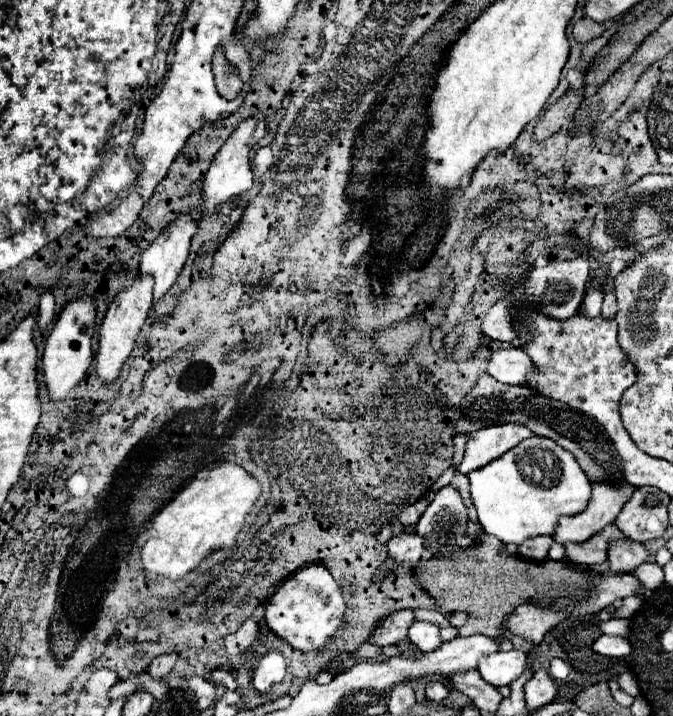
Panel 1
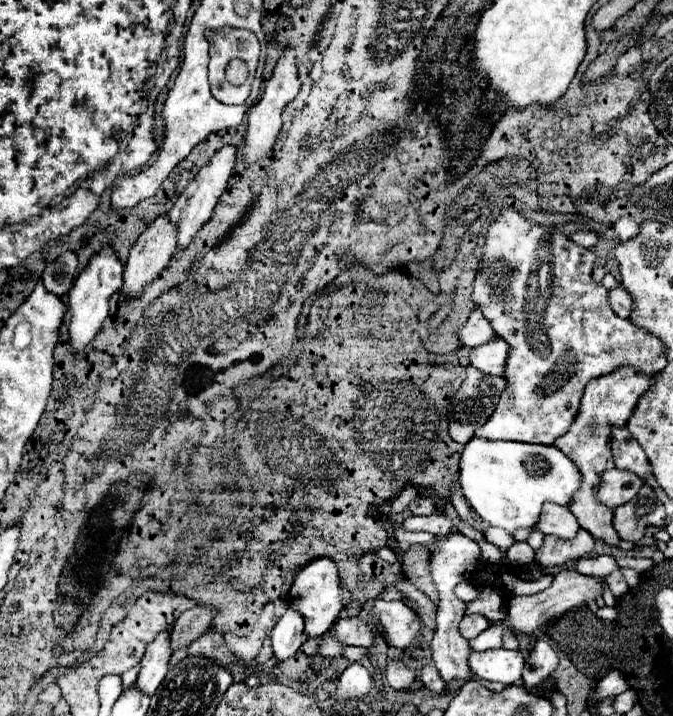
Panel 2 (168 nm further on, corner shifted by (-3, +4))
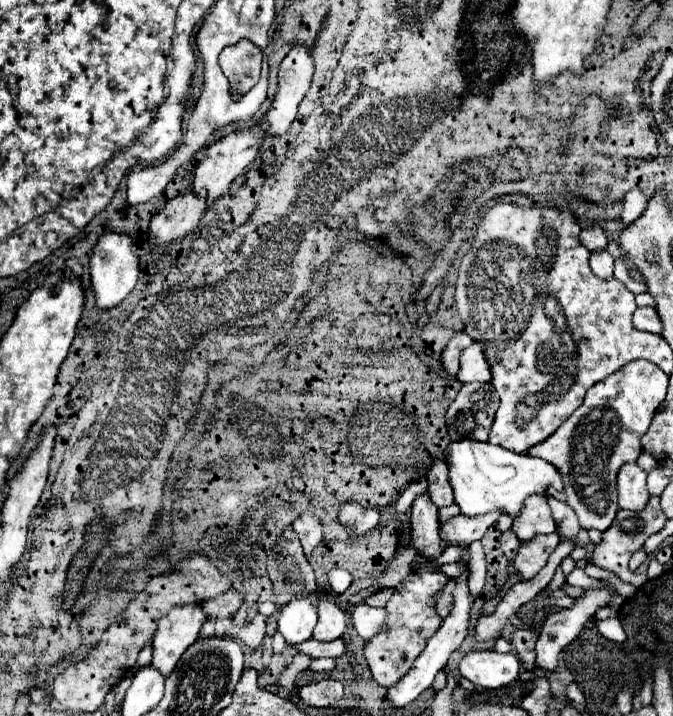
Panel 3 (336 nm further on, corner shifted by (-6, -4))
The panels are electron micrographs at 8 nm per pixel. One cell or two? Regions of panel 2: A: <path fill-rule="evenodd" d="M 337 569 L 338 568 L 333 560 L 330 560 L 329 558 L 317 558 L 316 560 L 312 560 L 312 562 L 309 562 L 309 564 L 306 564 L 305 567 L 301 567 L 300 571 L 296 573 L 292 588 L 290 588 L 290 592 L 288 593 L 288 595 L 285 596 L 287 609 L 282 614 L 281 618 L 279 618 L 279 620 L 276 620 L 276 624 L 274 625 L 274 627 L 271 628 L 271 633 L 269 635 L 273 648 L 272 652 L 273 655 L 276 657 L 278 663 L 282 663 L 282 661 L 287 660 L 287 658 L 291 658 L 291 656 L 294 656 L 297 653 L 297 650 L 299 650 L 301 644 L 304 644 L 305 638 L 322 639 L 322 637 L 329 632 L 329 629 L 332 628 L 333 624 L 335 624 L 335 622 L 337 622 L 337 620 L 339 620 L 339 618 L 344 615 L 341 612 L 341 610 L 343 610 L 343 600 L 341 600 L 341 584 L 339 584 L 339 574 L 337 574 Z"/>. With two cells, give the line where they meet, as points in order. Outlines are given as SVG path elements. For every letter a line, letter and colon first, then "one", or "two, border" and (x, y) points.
A: two, border (287, 607), (295, 608), (302, 615), (303, 635), (305, 637)

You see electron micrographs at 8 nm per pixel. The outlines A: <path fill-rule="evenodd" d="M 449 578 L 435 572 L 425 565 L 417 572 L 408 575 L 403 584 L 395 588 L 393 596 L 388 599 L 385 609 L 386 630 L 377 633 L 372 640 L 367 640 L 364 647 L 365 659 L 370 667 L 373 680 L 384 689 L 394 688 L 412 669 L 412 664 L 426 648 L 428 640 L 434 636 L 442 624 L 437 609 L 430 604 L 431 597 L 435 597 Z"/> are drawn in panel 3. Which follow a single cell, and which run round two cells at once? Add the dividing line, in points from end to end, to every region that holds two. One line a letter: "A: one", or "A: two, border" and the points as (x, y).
A: one

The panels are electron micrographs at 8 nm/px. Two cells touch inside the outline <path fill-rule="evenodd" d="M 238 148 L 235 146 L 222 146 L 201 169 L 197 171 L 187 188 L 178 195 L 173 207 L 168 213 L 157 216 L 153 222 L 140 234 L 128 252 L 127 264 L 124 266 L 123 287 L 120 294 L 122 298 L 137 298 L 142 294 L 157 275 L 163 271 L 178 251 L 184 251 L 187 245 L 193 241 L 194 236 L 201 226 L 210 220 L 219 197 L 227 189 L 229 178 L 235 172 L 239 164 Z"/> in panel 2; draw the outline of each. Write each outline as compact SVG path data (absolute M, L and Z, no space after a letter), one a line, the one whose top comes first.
M222 146L211 159L208 160L201 169L197 171L196 176L193 177L187 188L183 190L181 195L178 195L176 201L173 203L173 207L168 210L168 215L173 224L177 225L178 234L178 251L184 251L187 245L193 241L194 236L198 232L201 226L210 220L211 215L214 214L214 209L219 201L219 197L227 189L227 183L229 178L235 172L235 167L239 164L238 148L235 146Z
M168 213L157 216L153 222L147 225L147 228L129 249L127 264L125 264L123 272L123 287L120 291L122 298L139 297L144 288L166 268L172 257L177 253L177 234L177 225L172 223Z

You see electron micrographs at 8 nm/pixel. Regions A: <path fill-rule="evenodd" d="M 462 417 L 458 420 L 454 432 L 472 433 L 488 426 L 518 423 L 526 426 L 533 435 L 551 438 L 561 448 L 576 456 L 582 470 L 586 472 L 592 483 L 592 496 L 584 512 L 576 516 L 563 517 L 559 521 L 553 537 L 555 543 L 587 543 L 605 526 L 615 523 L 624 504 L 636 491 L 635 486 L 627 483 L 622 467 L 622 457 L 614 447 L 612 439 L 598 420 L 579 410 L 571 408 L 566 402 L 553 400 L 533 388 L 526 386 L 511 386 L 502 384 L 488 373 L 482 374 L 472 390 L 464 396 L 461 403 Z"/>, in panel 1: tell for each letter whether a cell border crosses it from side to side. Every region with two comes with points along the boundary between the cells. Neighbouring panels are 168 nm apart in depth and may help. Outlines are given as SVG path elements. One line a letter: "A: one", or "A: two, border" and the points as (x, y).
A: two, border (592, 483), (606, 482), (611, 486), (619, 487), (626, 483)

